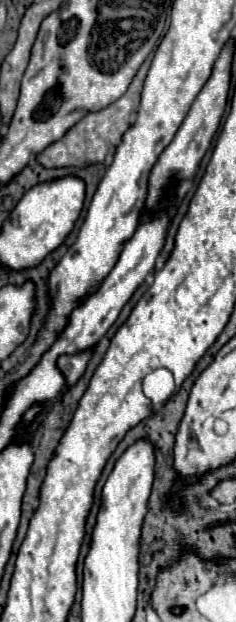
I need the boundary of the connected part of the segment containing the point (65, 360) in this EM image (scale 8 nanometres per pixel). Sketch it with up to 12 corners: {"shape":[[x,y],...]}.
{"shape":[[91,350],[61,356],[59,370],[75,384],[87,368]]}

